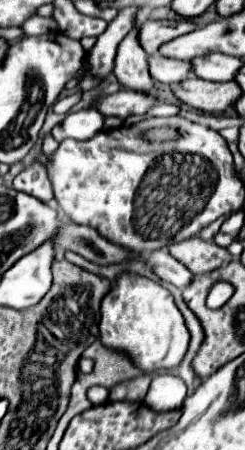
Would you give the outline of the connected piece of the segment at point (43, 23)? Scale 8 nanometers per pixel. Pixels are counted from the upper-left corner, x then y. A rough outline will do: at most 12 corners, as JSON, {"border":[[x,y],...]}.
{"border":[[28,18],[22,32],[26,36],[40,36],[56,30],[52,18]]}

